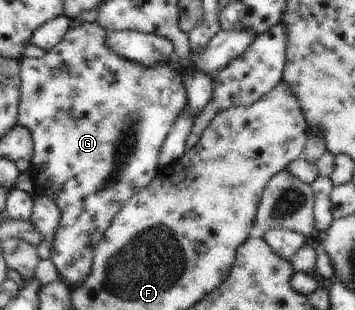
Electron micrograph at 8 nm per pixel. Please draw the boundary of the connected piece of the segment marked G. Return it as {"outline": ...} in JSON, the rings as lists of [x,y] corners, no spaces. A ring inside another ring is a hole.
{"outline":[[[96,21],[93,23],[82,22],[75,28],[70,28],[62,37],[62,40],[54,48],[51,48],[42,58],[25,57],[20,60],[20,78],[21,87],[19,98],[19,115],[17,124],[25,126],[30,131],[33,140],[33,157],[30,172],[35,181],[34,196],[46,195],[55,200],[56,206],[61,210],[61,217],[58,228],[53,238],[52,252],[49,256],[56,265],[62,278],[66,278],[66,282],[70,284],[81,285],[90,274],[93,263],[94,249],[102,240],[106,229],[110,226],[112,219],[122,210],[122,207],[134,196],[141,188],[148,186],[154,177],[160,172],[160,151],[168,134],[172,130],[174,123],[180,113],[187,106],[187,90],[184,86],[185,74],[180,67],[173,67],[170,62],[156,63],[151,67],[146,67],[142,63],[134,63],[125,59],[122,55],[117,55],[109,48],[106,37],[108,31],[102,28]],[[162,92],[170,92],[170,98],[166,104],[162,104],[159,96]]]}

